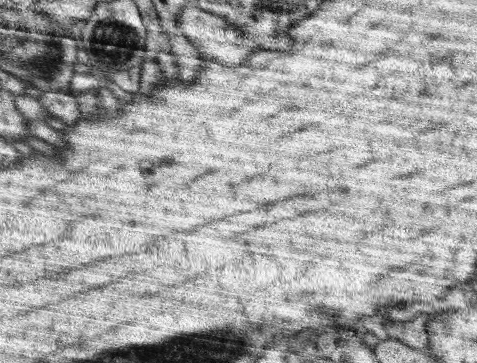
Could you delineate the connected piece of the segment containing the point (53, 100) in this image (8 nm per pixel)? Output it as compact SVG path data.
M44 91L39 102L53 116L62 119L67 126L73 127L85 119L75 94Z

